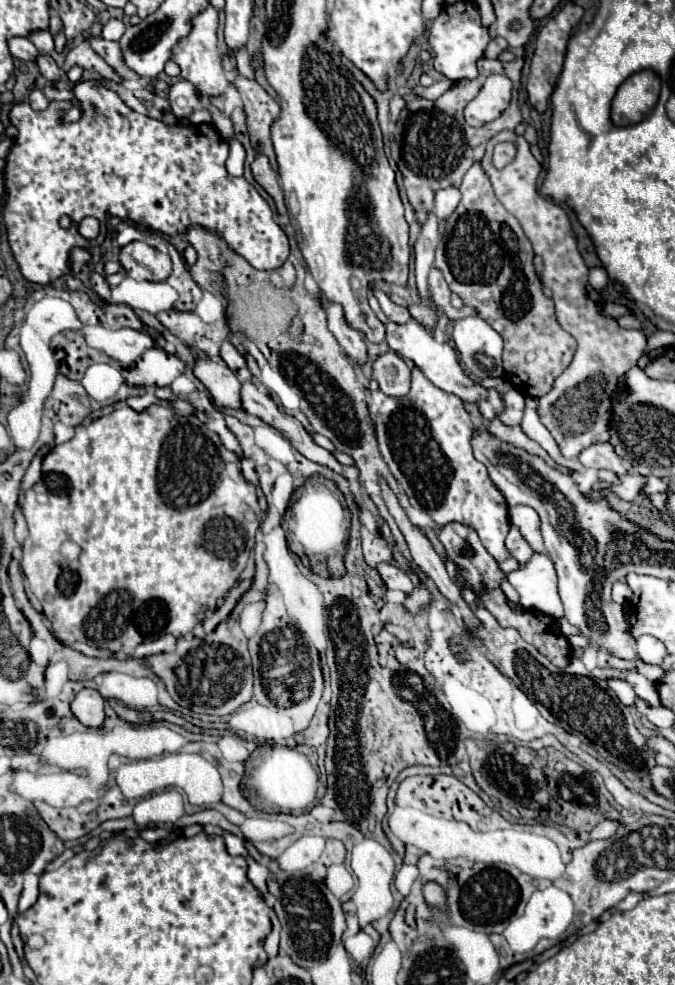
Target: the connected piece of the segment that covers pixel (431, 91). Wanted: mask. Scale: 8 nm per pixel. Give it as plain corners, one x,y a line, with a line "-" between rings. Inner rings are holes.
441,79
441,81
435,81
431,87
417,85
417,87
413,87
413,93
419,95
419,97
423,97
423,99
431,99
431,101
435,101
435,99
439,99
451,85
453,85
453,83
451,83
449,79

